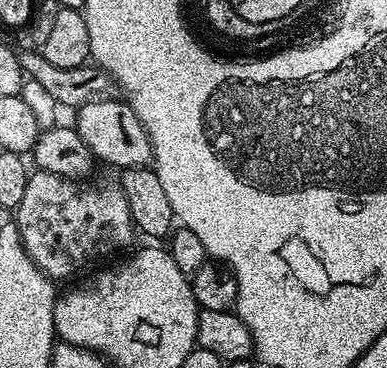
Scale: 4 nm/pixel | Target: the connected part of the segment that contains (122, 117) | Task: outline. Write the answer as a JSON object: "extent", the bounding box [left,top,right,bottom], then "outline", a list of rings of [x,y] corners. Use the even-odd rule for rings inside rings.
{"extent":[73,97,152,171],"outline":[[[118,97],[97,98],[78,107],[79,114],[73,119],[75,131],[85,140],[91,155],[107,166],[119,166],[120,171],[135,167],[146,167],[152,161],[151,141],[133,108]]]}

